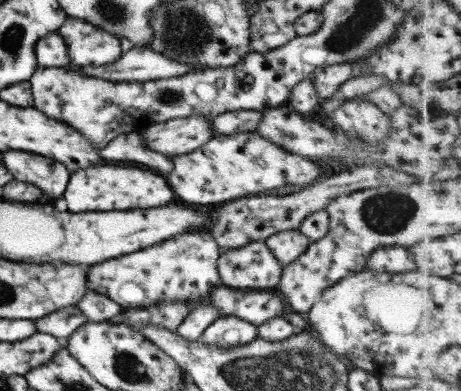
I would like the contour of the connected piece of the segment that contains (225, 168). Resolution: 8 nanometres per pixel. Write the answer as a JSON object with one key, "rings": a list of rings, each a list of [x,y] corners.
{"rings":[[[256,131],[217,135],[202,147],[172,158],[173,169],[166,179],[176,198],[188,205],[230,202],[284,185],[300,185],[305,188],[320,180],[320,167],[317,164],[286,151]]]}

